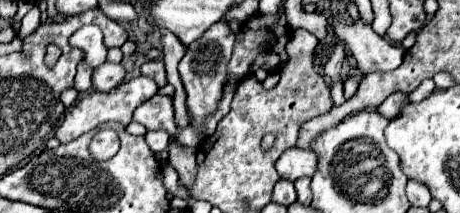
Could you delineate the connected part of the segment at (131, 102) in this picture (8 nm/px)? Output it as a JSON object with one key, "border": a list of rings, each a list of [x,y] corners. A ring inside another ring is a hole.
{"border":[[[140,75],[136,79],[130,79],[126,83],[122,83],[118,89],[110,91],[110,93],[102,93],[102,91],[92,91],[88,93],[86,97],[78,99],[66,113],[62,125],[56,129],[54,137],[60,141],[60,143],[70,143],[74,141],[76,137],[80,137],[82,133],[94,129],[96,125],[104,123],[104,121],[120,121],[122,125],[128,125],[132,121],[132,115],[134,115],[134,109],[138,105],[142,105],[144,101],[148,101],[154,93],[158,91],[158,85],[154,83],[154,79],[146,77],[146,75]]]}

